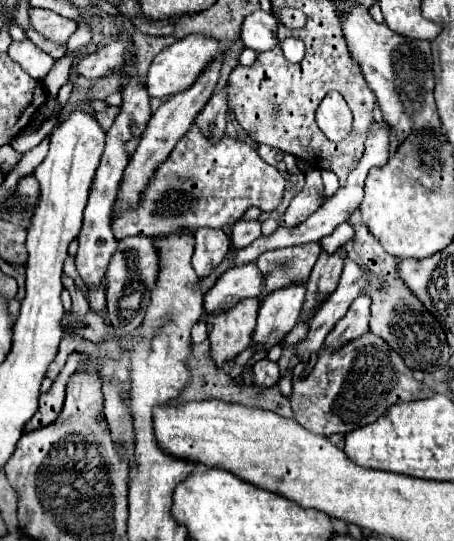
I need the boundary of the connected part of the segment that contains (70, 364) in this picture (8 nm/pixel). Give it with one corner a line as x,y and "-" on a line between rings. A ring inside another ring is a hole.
71,354
69,360
67,360
67,364
65,364
65,368
61,370
61,374
57,376
57,380
53,382
51,390
47,394
41,394
41,398
39,398
39,410
35,412
35,416
25,426
27,432
33,432
37,428
45,428
45,426
53,424
53,420
57,420
57,416
61,414
61,408
63,408
67,380
79,368
77,360
79,360
77,354

